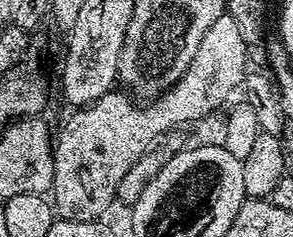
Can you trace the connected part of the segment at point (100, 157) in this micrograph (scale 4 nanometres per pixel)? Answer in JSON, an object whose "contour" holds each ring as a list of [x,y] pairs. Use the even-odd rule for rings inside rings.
{"contour":[[[219,16],[214,26],[206,30],[206,38],[202,38],[186,74],[167,88],[163,96],[145,103],[148,104],[145,108],[139,108],[131,95],[120,90],[102,94],[93,104],[77,107],[73,111],[76,113],[54,136],[50,199],[55,215],[62,220],[99,221],[103,217],[100,215],[111,206],[128,171],[167,128],[175,124],[191,125],[198,118],[225,107],[224,99],[231,94],[232,88],[240,88],[245,79],[247,48],[247,41],[233,16]]]}

